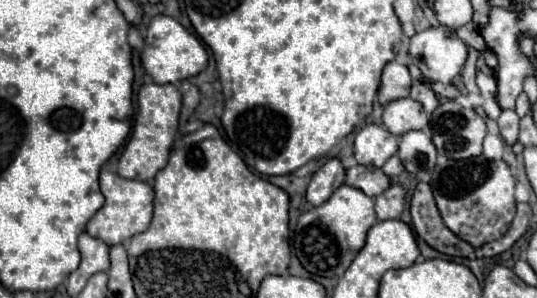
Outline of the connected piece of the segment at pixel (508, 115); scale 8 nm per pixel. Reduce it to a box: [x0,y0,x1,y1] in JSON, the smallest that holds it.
[498,110,520,146]

